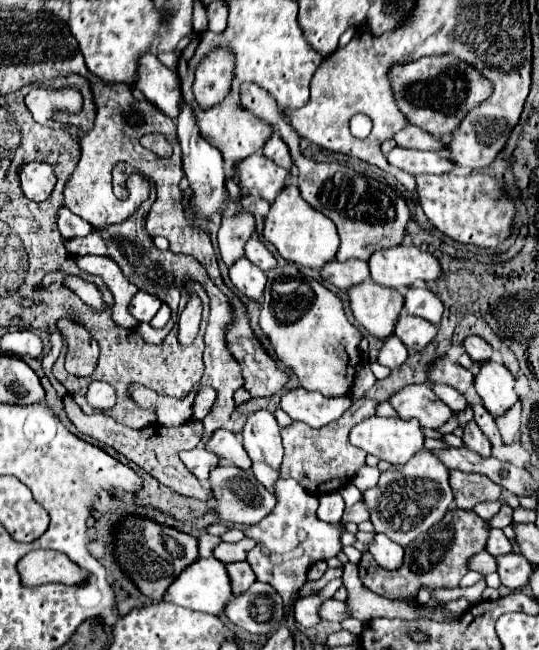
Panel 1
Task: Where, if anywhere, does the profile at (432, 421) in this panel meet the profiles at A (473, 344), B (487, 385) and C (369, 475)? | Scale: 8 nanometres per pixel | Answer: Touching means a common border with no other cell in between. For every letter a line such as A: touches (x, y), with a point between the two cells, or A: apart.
A: apart
B: apart
C: apart

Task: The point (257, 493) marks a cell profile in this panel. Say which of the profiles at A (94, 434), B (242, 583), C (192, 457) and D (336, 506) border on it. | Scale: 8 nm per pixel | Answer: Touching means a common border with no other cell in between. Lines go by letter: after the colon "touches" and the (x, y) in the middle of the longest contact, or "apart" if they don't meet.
A: touches (212, 489)
B: apart
C: touches (211, 471)
D: apart

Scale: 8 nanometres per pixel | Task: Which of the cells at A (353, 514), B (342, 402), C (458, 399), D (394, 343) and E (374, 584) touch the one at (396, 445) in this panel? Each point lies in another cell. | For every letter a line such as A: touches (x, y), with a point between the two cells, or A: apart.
A: apart
B: apart
C: apart
D: apart
E: apart

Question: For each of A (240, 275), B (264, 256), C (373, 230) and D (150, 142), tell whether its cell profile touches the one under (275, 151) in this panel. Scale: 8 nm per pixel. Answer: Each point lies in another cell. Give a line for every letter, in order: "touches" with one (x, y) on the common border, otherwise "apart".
A: apart
B: apart
C: touches (291, 155)
D: apart

